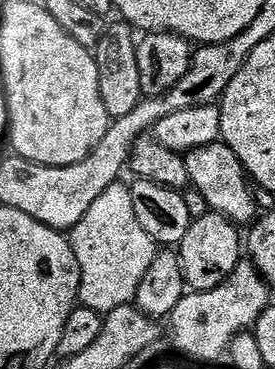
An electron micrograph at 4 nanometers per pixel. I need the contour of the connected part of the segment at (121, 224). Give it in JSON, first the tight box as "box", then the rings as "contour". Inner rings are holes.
{"box":[70,181,158,316],"contour":[[[124,181],[110,185],[106,193],[97,197],[86,217],[72,228],[70,242],[80,270],[79,306],[94,309],[102,316],[108,316],[119,307],[127,307],[135,300],[138,285],[142,285],[142,277],[146,277],[158,250],[156,242],[135,216],[132,189]]]}

